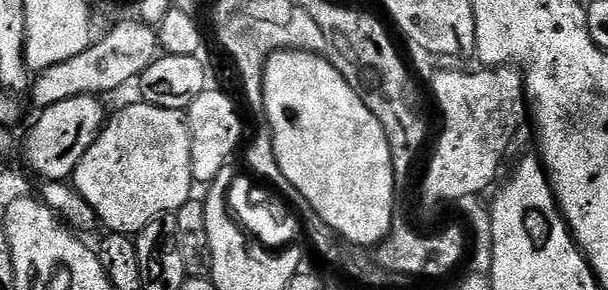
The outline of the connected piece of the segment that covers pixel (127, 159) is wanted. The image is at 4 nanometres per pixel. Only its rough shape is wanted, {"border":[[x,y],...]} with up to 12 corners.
{"border":[[134,101],[71,179],[136,236],[194,193],[179,110]]}

